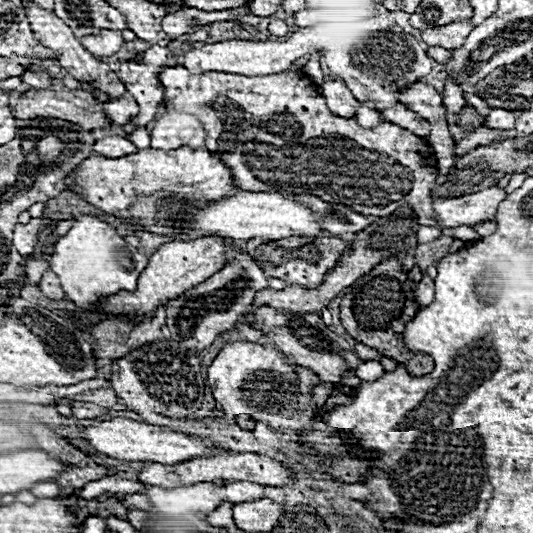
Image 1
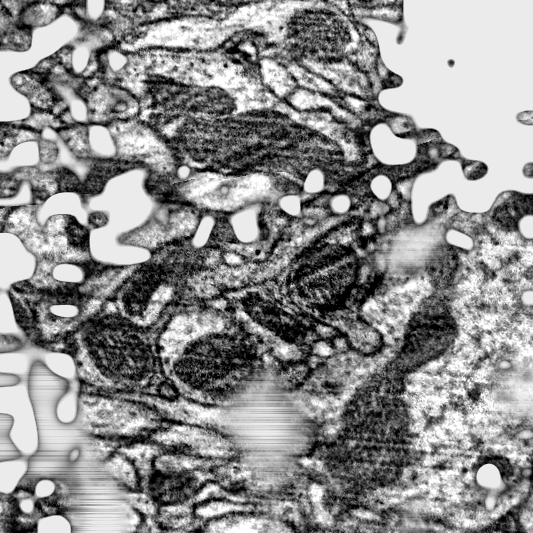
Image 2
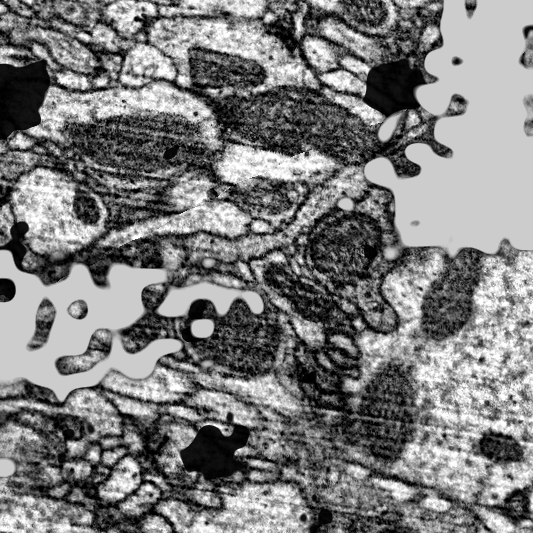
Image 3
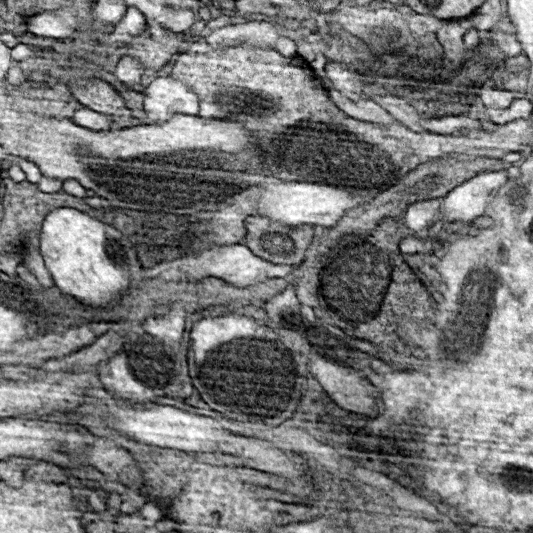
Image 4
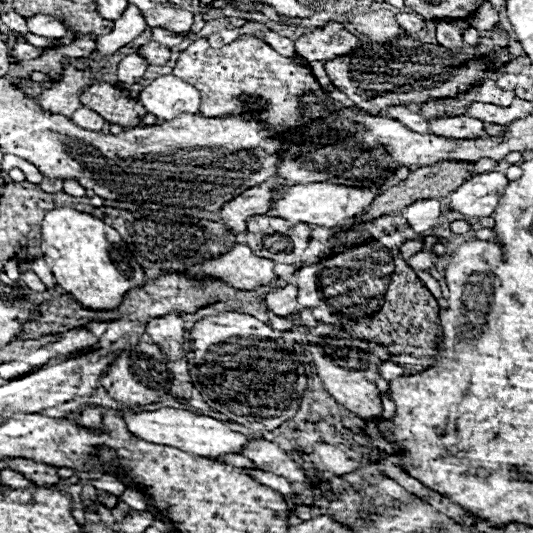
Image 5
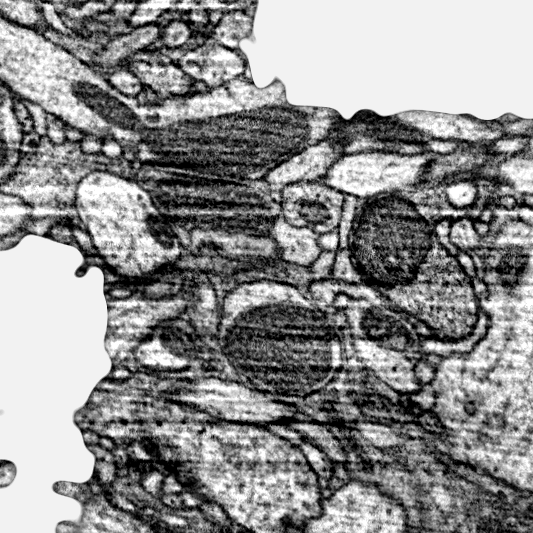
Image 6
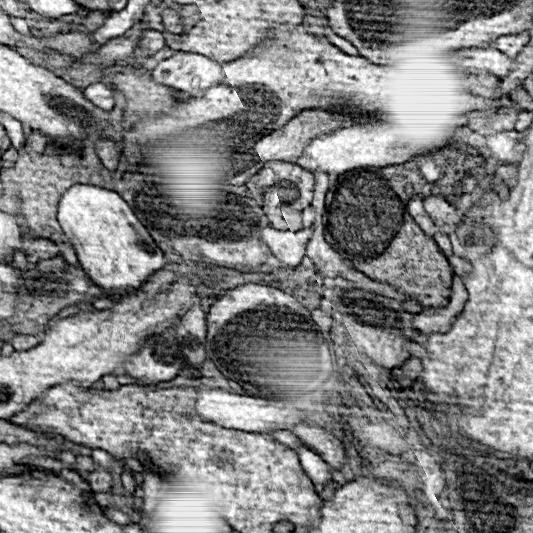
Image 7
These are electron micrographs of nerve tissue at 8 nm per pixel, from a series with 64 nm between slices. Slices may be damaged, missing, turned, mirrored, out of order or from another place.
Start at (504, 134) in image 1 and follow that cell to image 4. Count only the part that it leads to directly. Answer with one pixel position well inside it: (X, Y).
(509, 138)

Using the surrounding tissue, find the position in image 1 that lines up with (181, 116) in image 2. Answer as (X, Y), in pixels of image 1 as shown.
(250, 138)

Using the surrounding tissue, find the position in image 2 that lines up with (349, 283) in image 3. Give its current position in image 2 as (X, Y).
(331, 310)

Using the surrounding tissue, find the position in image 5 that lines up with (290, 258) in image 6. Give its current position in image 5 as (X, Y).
(256, 289)

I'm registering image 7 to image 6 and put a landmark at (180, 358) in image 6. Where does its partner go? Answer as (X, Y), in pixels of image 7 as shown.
(169, 367)

